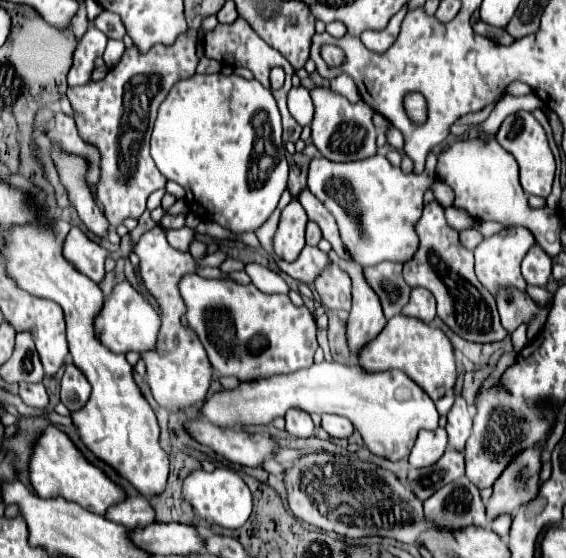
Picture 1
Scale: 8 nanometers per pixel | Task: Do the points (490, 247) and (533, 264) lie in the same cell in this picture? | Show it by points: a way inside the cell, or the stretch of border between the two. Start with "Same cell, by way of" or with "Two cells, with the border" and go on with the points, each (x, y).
Two cells, with the border (528, 285), (523, 278), (521, 266), (531, 246), (536, 244)

